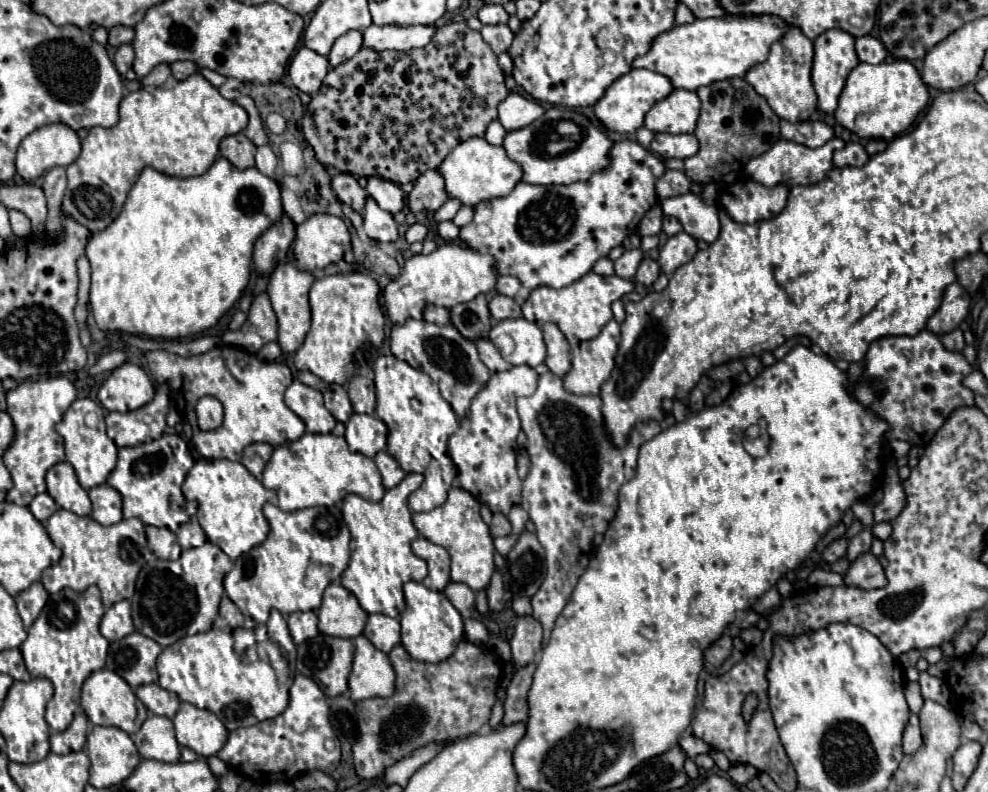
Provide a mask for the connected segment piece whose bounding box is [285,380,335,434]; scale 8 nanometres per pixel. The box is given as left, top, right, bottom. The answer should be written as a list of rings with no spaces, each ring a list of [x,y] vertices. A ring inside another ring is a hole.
[[[295,380],[285,392],[285,404],[303,420],[307,432],[329,434],[335,426],[335,418],[323,406],[323,394],[311,386]]]

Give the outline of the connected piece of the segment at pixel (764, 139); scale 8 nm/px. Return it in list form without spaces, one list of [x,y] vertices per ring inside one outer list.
[[[729,78],[703,86],[697,90],[697,96],[701,98],[701,116],[695,128],[699,152],[685,160],[685,174],[691,182],[719,182],[721,176],[741,170],[745,162],[761,156],[765,150],[769,150],[769,146],[773,146],[773,142],[781,138],[779,116],[743,78]]]

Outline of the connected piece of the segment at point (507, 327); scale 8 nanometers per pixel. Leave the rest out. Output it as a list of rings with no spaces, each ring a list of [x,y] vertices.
[[[525,318],[497,322],[489,338],[499,348],[503,358],[513,366],[527,364],[535,368],[545,360],[543,332],[537,324],[527,322]]]

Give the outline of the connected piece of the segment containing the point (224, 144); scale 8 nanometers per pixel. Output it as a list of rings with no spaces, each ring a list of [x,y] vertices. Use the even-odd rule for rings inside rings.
[[[243,132],[223,138],[219,144],[219,154],[241,170],[255,166],[255,144]]]

